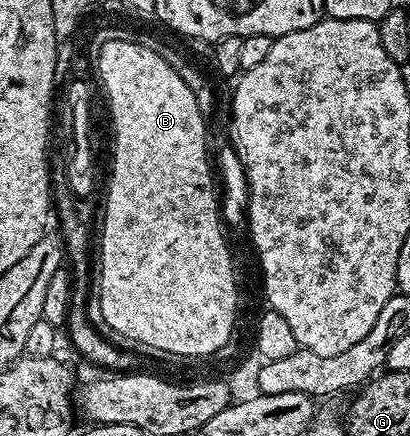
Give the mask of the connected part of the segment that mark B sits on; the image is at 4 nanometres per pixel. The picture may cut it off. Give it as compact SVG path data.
M109 41L104 48L101 49L99 62L97 64L97 70L99 70L99 79L103 82L103 87L107 90L107 103L111 106L111 123L115 126L115 160L111 163L111 184L107 187L107 204L103 207L103 256L98 256L97 259L97 271L99 267L99 283L97 279L97 299L99 295L99 311L103 314L103 319L116 331L119 335L124 335L127 339L132 339L135 343L144 343L147 347L152 347L155 351L168 351L171 355L211 355L214 351L219 351L227 342L231 339L231 334L235 331L235 306L239 303L239 291L235 288L235 267L231 264L231 251L227 248L227 239L223 236L223 229L225 230L224 220L221 218L221 199L217 194L215 196L215 181L217 185L217 179L214 175L211 176L211 163L207 160L207 123L201 113L201 109L198 108L198 103L194 99L193 93L189 91L188 85L178 76L178 73L170 67L169 62L153 52L151 49L147 49L144 45L135 44L133 41Z

